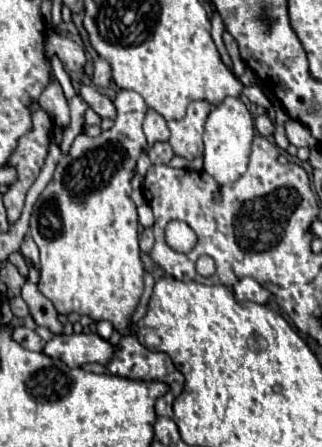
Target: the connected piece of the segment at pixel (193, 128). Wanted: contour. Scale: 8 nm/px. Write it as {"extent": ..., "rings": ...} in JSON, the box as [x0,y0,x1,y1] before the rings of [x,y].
{"extent":[168,101,210,159],"rings":[[[192,101],[188,105],[188,113],[180,121],[168,121],[170,127],[170,147],[174,149],[174,155],[184,159],[200,157],[204,151],[202,145],[202,133],[204,123],[210,113],[210,105],[206,101]]]}

